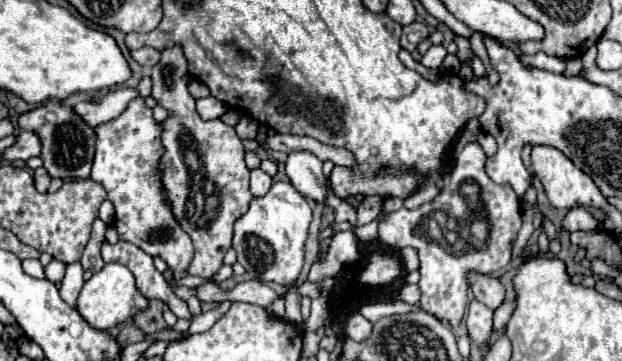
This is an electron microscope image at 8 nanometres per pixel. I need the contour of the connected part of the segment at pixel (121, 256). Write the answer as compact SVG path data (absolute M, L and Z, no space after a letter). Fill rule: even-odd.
M104 242L102 244L102 258L104 258L104 262L124 264L134 274L136 288L138 288L138 292L144 298L148 298L148 300L162 300L164 304L168 304L168 308L178 318L186 318L186 320L194 318L190 314L186 302L180 300L180 298L176 298L176 294L170 288L170 284L154 268L152 256L148 256L146 252L142 252L134 244L130 244L130 242L118 242L118 244L112 246L112 244Z

